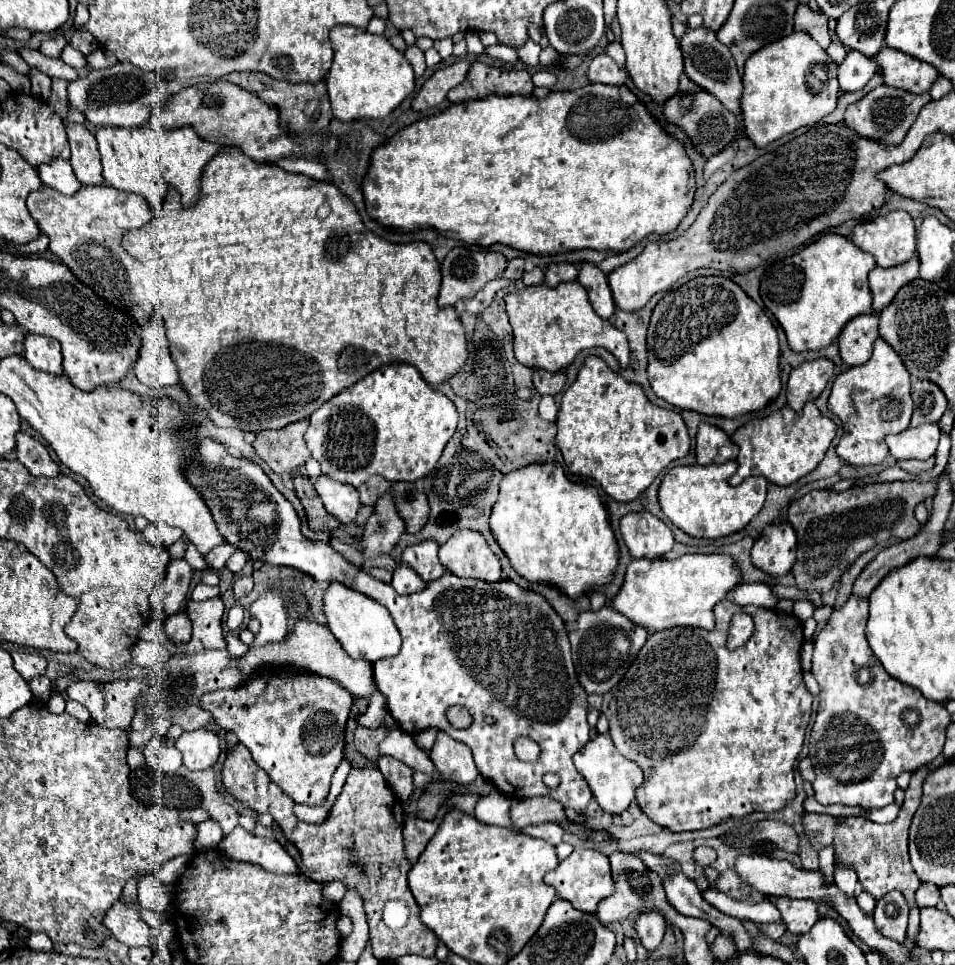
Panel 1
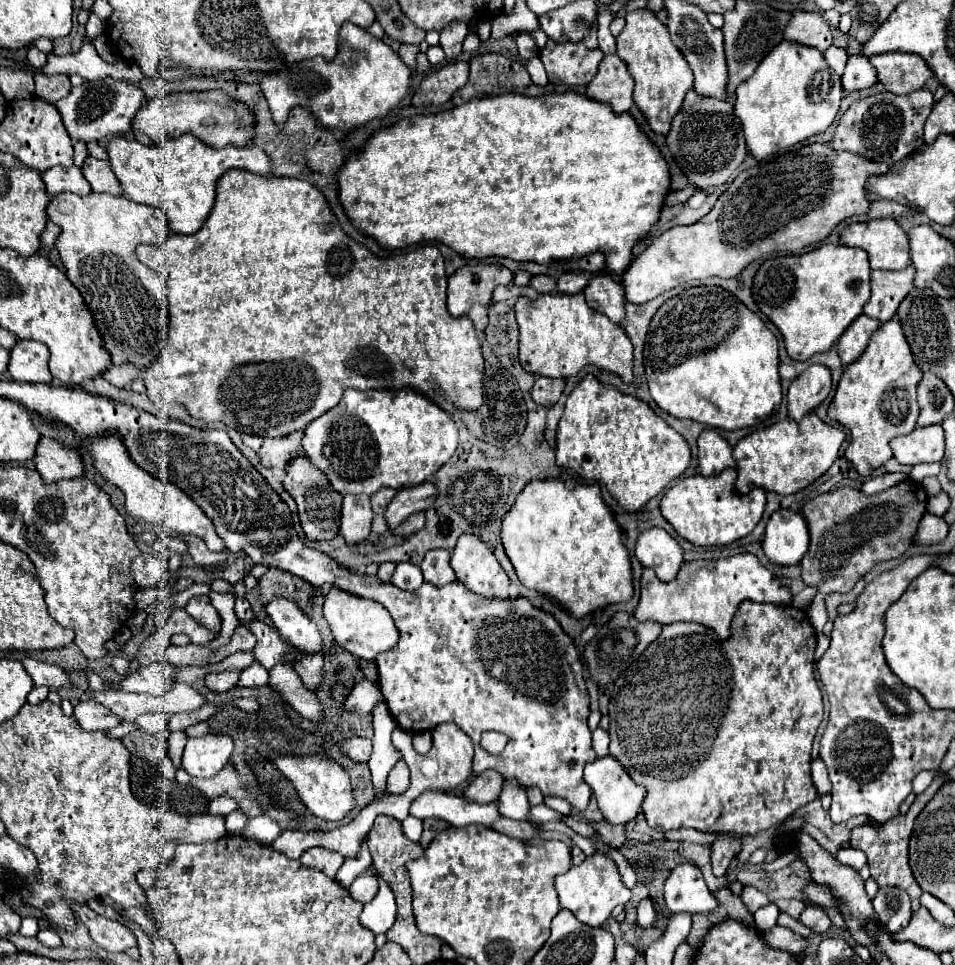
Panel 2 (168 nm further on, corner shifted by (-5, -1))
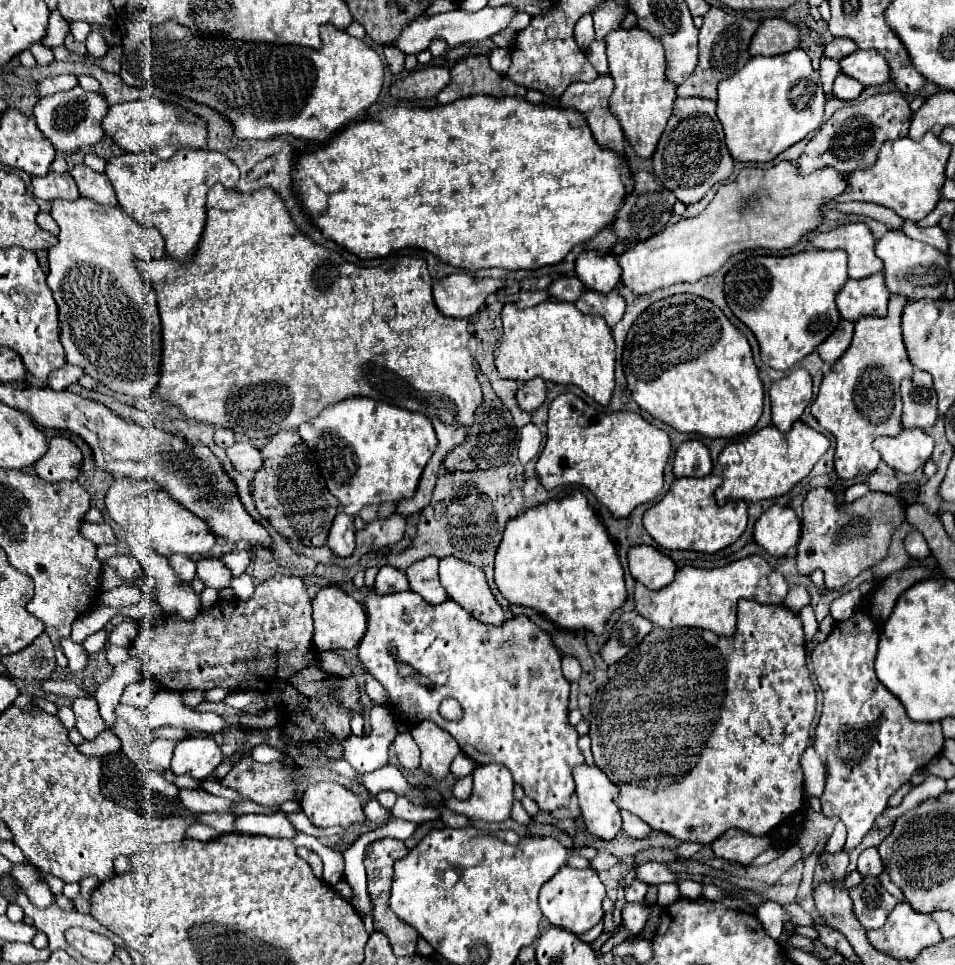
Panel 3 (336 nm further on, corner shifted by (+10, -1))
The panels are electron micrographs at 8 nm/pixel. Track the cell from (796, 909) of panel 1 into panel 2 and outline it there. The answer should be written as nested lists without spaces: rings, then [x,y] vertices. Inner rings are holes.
[[[807,907],[799,919],[803,925],[807,925],[809,929],[813,929],[815,933],[825,933],[831,927],[831,919],[827,917],[827,913],[819,907]]]

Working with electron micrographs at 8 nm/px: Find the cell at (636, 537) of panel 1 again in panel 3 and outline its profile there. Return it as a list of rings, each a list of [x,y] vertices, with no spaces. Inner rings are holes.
[[[648,545],[628,549],[628,567],[636,581],[654,591],[670,585],[676,573],[676,563],[660,549]]]

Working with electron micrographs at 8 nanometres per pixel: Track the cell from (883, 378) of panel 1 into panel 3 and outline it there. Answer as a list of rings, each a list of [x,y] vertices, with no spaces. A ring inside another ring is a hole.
[[[892,295],[888,303],[888,315],[886,317],[860,317],[856,321],[854,339],[848,347],[848,351],[830,367],[830,371],[824,375],[820,391],[816,395],[816,401],[812,403],[812,415],[818,419],[818,423],[830,431],[836,437],[836,457],[834,467],[840,479],[854,479],[858,475],[872,473],[880,463],[880,453],[872,447],[872,441],[880,435],[898,435],[902,431],[900,415],[902,415],[902,395],[900,395],[900,383],[902,379],[912,375],[912,363],[908,359],[906,347],[902,343],[902,331],[900,331],[900,315],[908,299],[902,295]]]

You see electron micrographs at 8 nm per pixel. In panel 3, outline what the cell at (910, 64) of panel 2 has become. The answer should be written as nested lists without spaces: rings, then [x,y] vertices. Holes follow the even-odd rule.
[[[872,49],[866,51],[856,51],[840,61],[840,69],[858,79],[862,85],[874,85],[880,87],[890,81],[890,65],[888,61]]]

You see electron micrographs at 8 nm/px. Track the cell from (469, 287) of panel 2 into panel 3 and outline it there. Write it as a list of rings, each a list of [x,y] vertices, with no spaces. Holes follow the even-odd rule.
[[[448,275],[434,283],[434,303],[442,315],[470,317],[484,307],[486,295],[502,287],[500,279]]]

